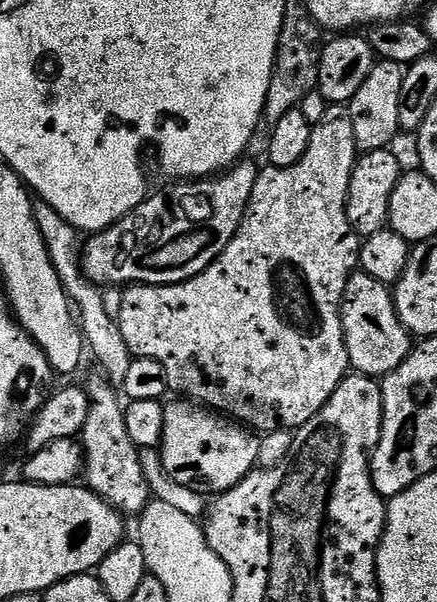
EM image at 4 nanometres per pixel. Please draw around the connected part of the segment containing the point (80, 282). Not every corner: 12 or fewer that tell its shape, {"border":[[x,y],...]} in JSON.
{"border":[[49,204],[33,205],[51,266],[90,353],[114,385],[135,359],[102,289],[81,271],[83,240]]}

